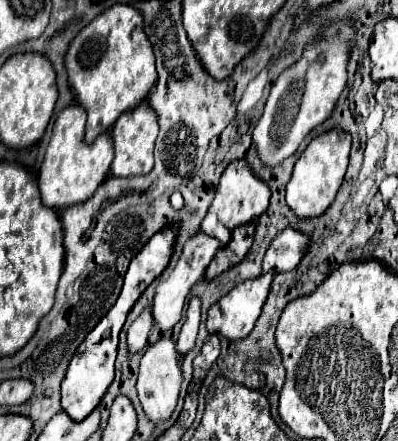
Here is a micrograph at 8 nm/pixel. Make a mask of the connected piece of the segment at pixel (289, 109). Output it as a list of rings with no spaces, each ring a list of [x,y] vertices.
[[[335,23],[325,29],[321,41],[307,47],[303,59],[281,73],[265,103],[265,111],[253,129],[253,143],[265,167],[275,167],[297,151],[301,141],[325,119],[331,117],[339,95],[347,85],[347,61],[355,29],[349,23]]]

